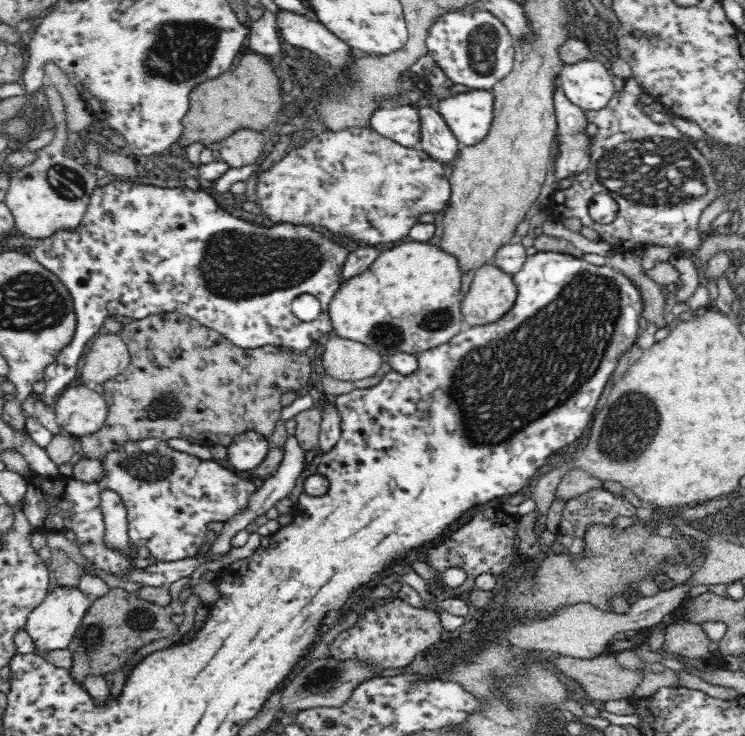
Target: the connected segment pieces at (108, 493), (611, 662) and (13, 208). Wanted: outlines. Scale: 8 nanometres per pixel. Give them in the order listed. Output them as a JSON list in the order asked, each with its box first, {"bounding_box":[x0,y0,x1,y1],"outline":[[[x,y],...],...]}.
[{"bounding_box":[99,489,131,555],"outline":[[[104,489],[100,491],[99,503],[105,527],[104,543],[120,553],[129,555],[131,542],[128,534],[126,505],[122,497],[114,490]]]},{"bounding_box":[550,650,643,702],"outline":[[[608,650],[591,659],[560,656],[560,658],[554,658],[554,660],[550,660],[550,662],[554,664],[554,668],[556,668],[560,674],[564,674],[566,678],[570,678],[572,682],[578,682],[578,686],[582,688],[585,694],[597,702],[630,698],[634,689],[643,679],[641,670],[628,670],[620,666],[620,664],[617,663],[614,653]]]},{"bounding_box":[5,85,98,238],"outline":[[[41,85],[40,90],[46,103],[50,122],[54,124],[55,134],[51,142],[39,150],[37,158],[31,164],[8,172],[9,187],[5,196],[5,203],[14,217],[15,228],[19,234],[28,238],[48,238],[58,230],[78,228],[87,211],[92,193],[97,188],[96,181],[98,180],[93,170],[82,160],[64,152],[64,149],[73,146],[73,143],[67,139],[65,107],[61,94],[54,85]]]}]

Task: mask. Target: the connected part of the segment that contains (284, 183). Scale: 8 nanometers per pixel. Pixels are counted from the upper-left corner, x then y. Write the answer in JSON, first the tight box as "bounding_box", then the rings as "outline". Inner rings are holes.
{"bounding_box":[256,126,451,247],"outline":[[[364,126],[326,130],[312,137],[306,146],[290,151],[258,176],[256,196],[262,214],[274,224],[289,222],[296,226],[324,228],[340,242],[377,247],[402,240],[422,214],[446,208],[451,186],[444,165],[438,159],[420,148],[402,146],[372,127]]]}

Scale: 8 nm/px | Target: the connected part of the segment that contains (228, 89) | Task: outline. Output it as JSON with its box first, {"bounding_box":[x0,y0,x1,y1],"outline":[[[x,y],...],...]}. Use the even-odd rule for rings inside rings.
{"bounding_box":[177,50,284,149],"outline":[[[245,50],[242,59],[232,70],[228,69],[218,78],[211,78],[208,82],[202,82],[202,86],[198,84],[192,89],[189,94],[190,108],[181,118],[185,129],[177,144],[183,149],[194,142],[208,146],[228,138],[238,129],[264,130],[268,124],[276,124],[280,120],[276,114],[284,103],[280,83],[279,73],[270,66],[266,57]]]}

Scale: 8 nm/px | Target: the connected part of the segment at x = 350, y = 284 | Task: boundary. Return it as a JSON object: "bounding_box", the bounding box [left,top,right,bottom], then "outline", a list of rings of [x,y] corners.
{"bounding_box":[329,242,466,356],"outline":[[[406,242],[394,246],[392,250],[382,252],[366,272],[362,271],[362,274],[341,282],[329,305],[334,334],[350,341],[362,342],[386,356],[399,352],[416,355],[432,346],[440,346],[466,327],[462,326],[464,318],[460,314],[460,280],[462,272],[458,266],[458,258],[442,252],[433,242]]]}

